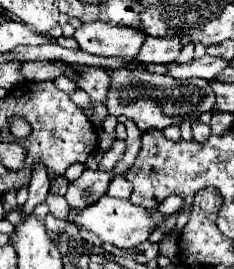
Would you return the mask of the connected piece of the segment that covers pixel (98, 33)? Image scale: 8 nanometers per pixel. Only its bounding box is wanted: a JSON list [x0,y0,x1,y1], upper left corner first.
[74,22,146,60]

